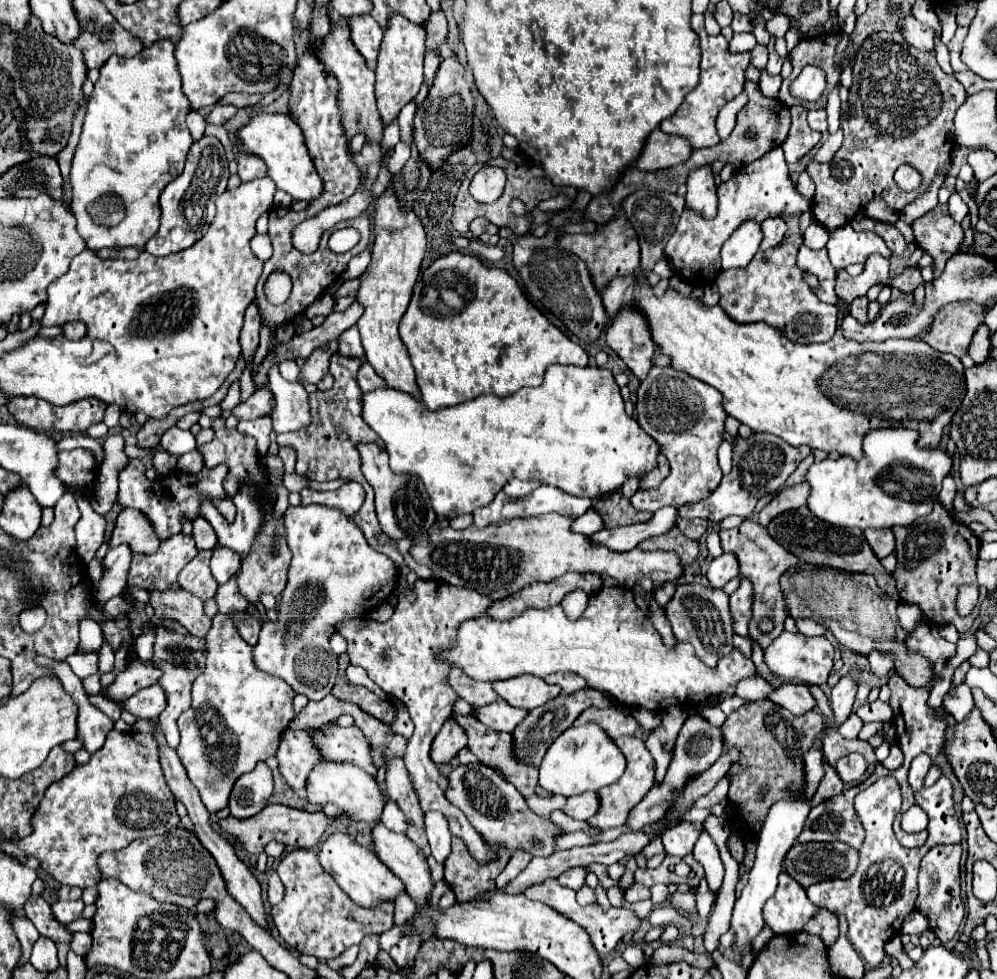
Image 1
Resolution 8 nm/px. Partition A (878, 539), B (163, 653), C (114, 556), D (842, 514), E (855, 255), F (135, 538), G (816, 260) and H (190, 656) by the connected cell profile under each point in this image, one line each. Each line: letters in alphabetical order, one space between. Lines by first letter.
A
B H
C
D
E
F
G

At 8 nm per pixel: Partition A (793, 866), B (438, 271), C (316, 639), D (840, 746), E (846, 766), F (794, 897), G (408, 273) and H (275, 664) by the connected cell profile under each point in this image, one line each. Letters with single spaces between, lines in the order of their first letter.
A
B
C H
D
E
F
G

